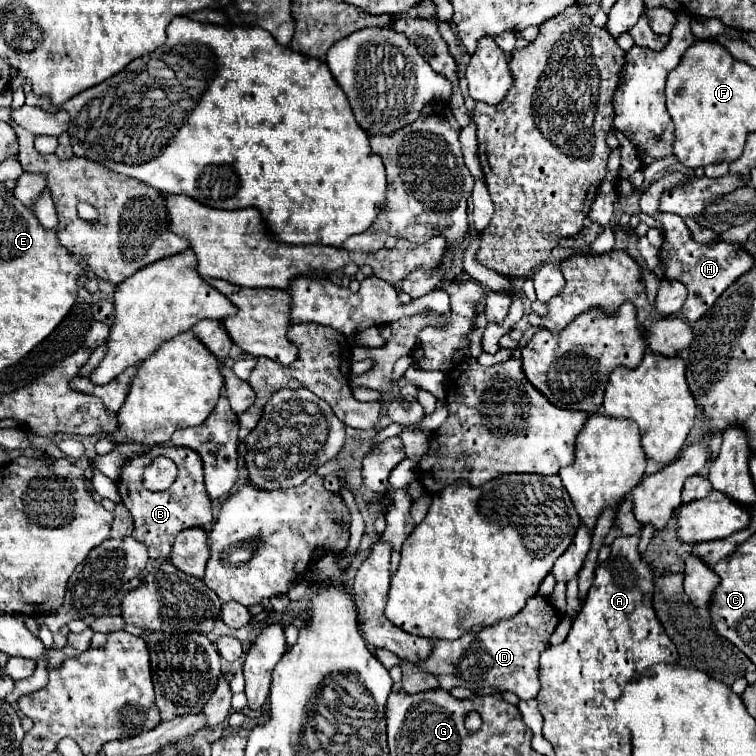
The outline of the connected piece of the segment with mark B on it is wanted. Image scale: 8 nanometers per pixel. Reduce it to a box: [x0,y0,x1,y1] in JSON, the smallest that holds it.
[118,446,212,560]

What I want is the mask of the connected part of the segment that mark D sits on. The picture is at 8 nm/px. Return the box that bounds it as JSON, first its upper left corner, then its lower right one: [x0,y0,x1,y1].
[418,596,562,700]

